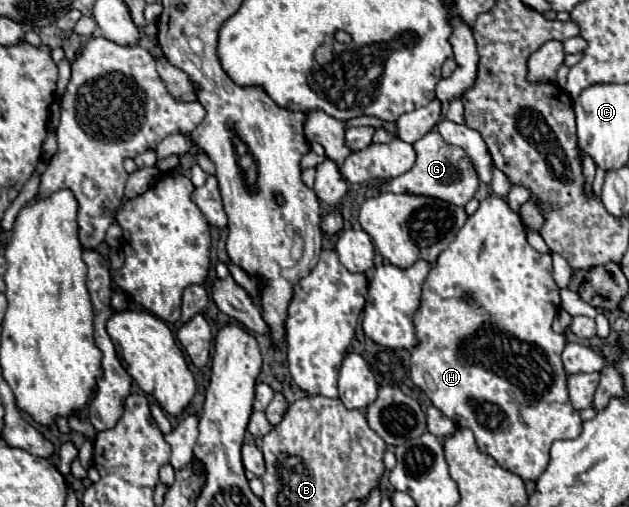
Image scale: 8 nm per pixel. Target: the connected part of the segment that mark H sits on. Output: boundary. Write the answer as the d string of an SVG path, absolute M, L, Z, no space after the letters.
M489 195L479 203L479 209L467 219L463 229L457 233L455 241L433 263L433 269L431 269L431 273L429 273L425 285L423 285L421 307L417 309L417 313L413 317L415 331L417 331L417 337L419 337L417 347L411 351L411 379L413 379L413 383L421 391L425 391L425 395L433 401L433 405L445 417L449 417L457 427L471 429L475 433L477 445L483 453L491 455L503 469L507 469L515 475L521 475L523 479L533 479L533 481L537 481L541 477L541 473L547 469L551 443L557 441L557 439L575 439L581 433L581 425L583 425L579 411L571 405L569 393L567 393L567 373L565 373L563 363L561 363L561 351L565 347L565 337L557 335L551 329L551 321L553 321L557 307L561 303L559 287L555 285L551 273L553 273L551 255L549 253L537 253L527 243L525 229L523 229L519 215L515 211L511 211L511 207L507 205L505 199L501 199L497 195Z

